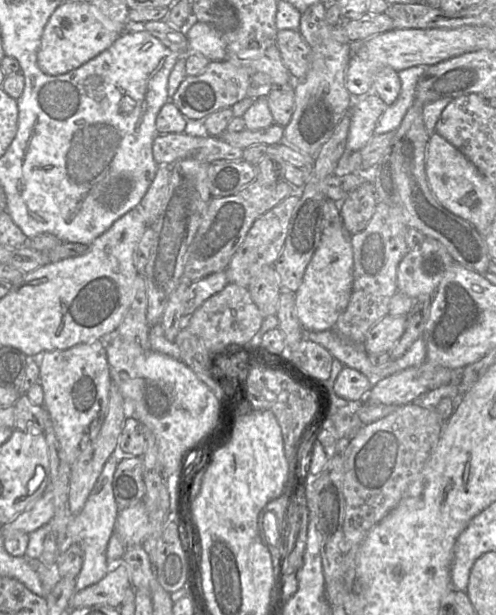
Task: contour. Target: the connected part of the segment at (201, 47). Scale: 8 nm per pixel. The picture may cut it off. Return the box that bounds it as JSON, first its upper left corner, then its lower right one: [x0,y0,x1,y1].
[186,19,227,61]

